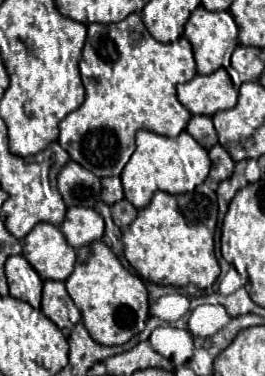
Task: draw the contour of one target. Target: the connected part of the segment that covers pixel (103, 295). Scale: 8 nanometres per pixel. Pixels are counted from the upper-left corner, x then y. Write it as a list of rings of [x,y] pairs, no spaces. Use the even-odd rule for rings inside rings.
[[[102,241],[78,249],[76,267],[66,279],[66,289],[82,313],[84,327],[96,343],[122,345],[144,329],[148,319],[148,291],[142,279],[126,271],[112,249]]]

